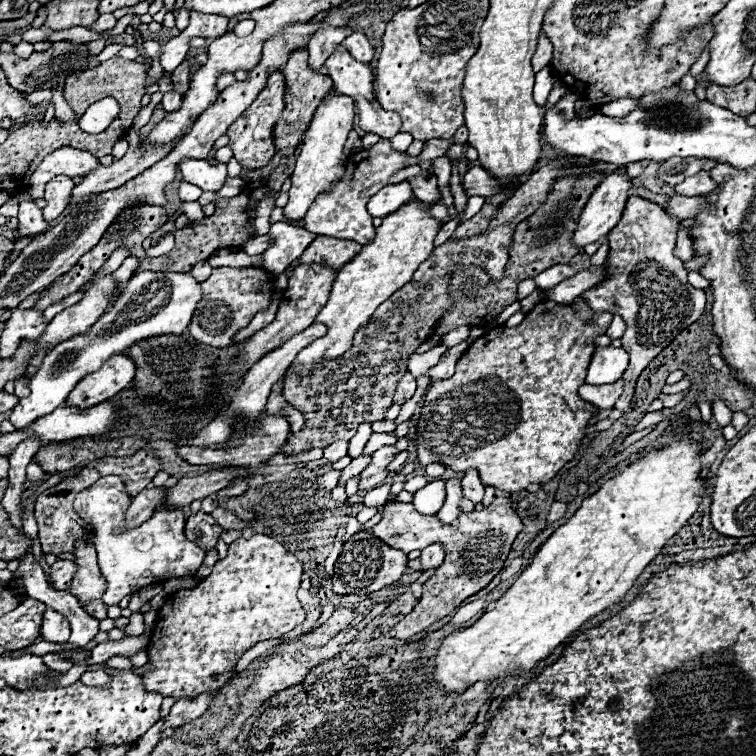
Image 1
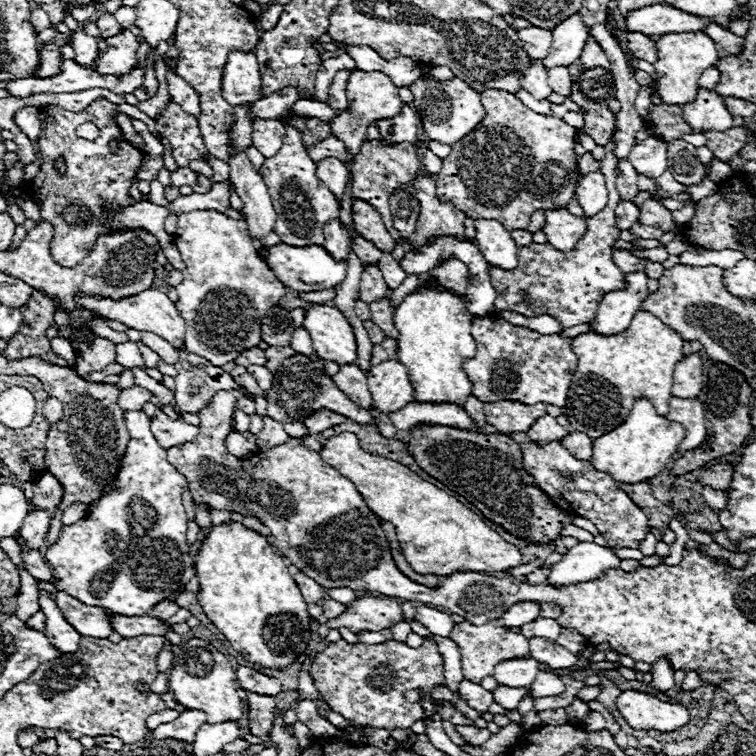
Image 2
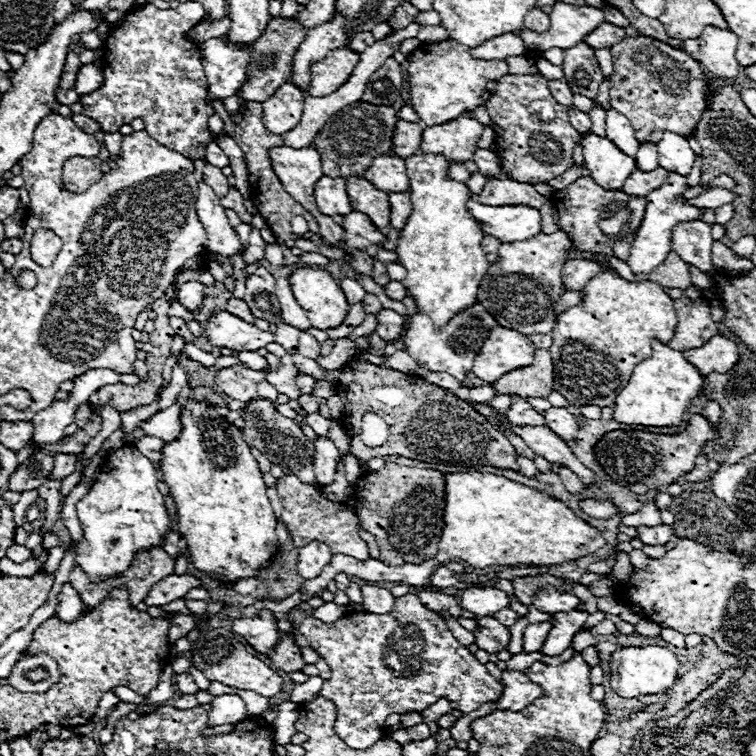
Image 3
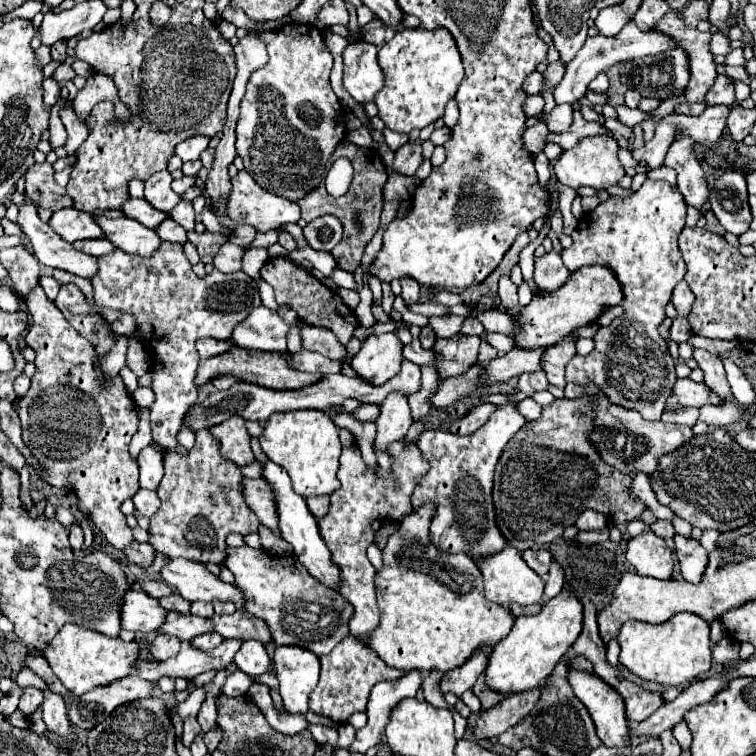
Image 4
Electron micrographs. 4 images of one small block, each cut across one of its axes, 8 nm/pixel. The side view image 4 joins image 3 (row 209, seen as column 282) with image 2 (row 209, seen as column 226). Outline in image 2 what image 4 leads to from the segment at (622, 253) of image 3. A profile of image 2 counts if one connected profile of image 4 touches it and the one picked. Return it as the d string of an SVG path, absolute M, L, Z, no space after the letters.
M568 208L548 210L546 222L544 222L546 240L566 252L574 248L576 242L586 234L586 222L588 222L588 216L584 218L574 216L568 212Z

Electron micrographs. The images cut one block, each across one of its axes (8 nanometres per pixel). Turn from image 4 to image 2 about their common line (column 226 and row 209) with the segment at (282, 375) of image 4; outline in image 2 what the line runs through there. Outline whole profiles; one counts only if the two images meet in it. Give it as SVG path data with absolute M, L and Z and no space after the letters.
M352 200L352 222L354 222L354 230L370 240L378 250L382 252L392 252L396 242L390 236L390 232L386 230L382 216L364 200Z

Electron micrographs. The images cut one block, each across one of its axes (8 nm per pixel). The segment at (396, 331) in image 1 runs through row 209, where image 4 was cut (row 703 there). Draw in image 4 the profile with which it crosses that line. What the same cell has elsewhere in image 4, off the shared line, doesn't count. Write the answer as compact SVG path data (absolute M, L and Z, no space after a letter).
M544 686L530 690L530 694L526 692L526 694L506 696L500 704L496 704L494 708L480 714L476 720L476 726L474 726L476 736L494 738L494 736L500 736L502 732L506 732L508 728L516 726L538 704L538 700L542 696L542 688Z

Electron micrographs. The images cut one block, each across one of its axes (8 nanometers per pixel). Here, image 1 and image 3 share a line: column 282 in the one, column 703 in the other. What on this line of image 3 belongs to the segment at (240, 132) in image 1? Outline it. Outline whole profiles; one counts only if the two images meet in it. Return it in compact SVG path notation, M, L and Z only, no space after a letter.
M648 36L624 38L620 44L612 48L612 58L614 58L614 72L610 76L610 106L622 112L630 120L634 136L640 140L640 144L648 142L656 144L664 132L678 132L680 136L688 138L696 128L700 114L706 110L708 80L702 74L700 64L688 52L676 50Z

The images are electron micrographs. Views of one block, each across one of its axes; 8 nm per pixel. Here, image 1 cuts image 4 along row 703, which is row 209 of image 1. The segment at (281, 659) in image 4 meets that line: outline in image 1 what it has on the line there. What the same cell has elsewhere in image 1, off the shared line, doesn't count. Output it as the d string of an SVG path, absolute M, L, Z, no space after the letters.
M342 94L324 98L324 102L318 106L318 110L310 122L310 130L306 134L302 150L296 158L294 172L290 176L292 188L288 192L290 194L288 204L284 206L284 216L290 222L304 220L304 216L306 216L310 204L316 200L316 196L320 192L324 192L326 188L330 188L332 182L336 182L344 174L344 164L346 164L348 156L342 152L342 148L344 148L344 142L346 142L352 126L354 126L354 100L350 96L342 96Z

